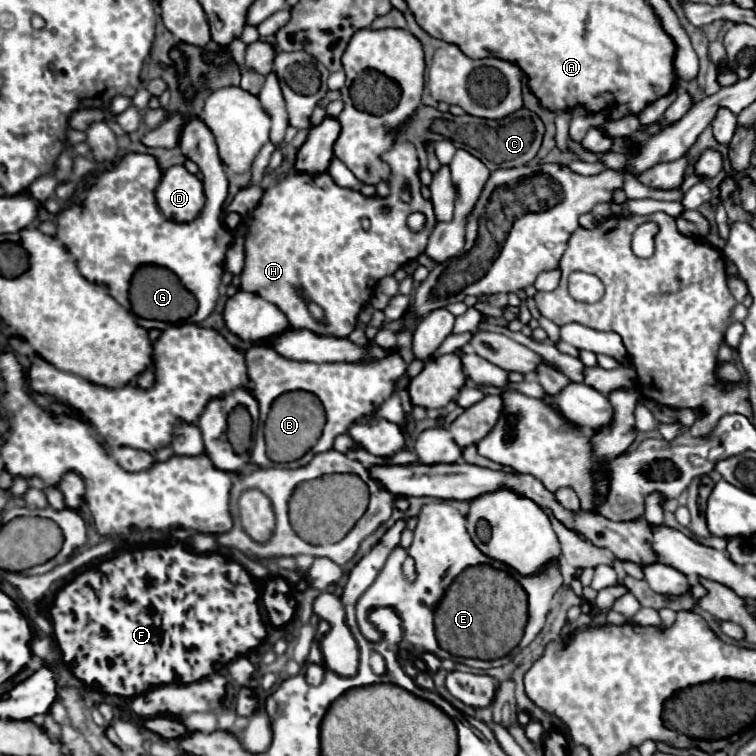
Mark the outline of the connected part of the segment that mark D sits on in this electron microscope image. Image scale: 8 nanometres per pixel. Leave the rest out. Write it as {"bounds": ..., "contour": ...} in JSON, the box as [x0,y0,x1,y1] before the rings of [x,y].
{"bounds":[155,166,205,222],"contour":[[[171,166],[161,174],[159,186],[155,188],[155,202],[159,206],[159,210],[175,222],[191,222],[193,218],[197,218],[205,206],[205,194],[203,194],[203,184],[197,176],[189,174],[185,170],[185,166]]]}

